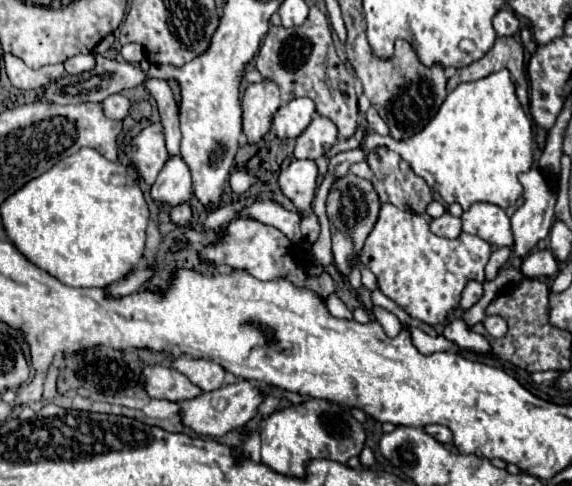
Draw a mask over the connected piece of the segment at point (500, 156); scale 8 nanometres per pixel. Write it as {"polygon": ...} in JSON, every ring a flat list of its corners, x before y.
{"polygon":[[499,70,485,76,483,80,459,84,453,92,447,94,445,102,429,120,429,124,415,136,395,140,393,136,369,134,361,150,357,148,351,152,341,152,339,156,331,158,329,172,319,186,313,210,321,222,321,236,313,244,313,254,321,266,329,266,333,262,329,220,325,214,329,188,335,178,347,174,351,164,363,160,363,152,369,152,375,146,387,146,389,150,397,152,411,166,411,170,445,200,445,204,457,202,463,210,475,202,489,202,499,208,513,206,523,194,519,174,527,172,533,166,533,126,515,96,515,86,509,78,509,72]]}

